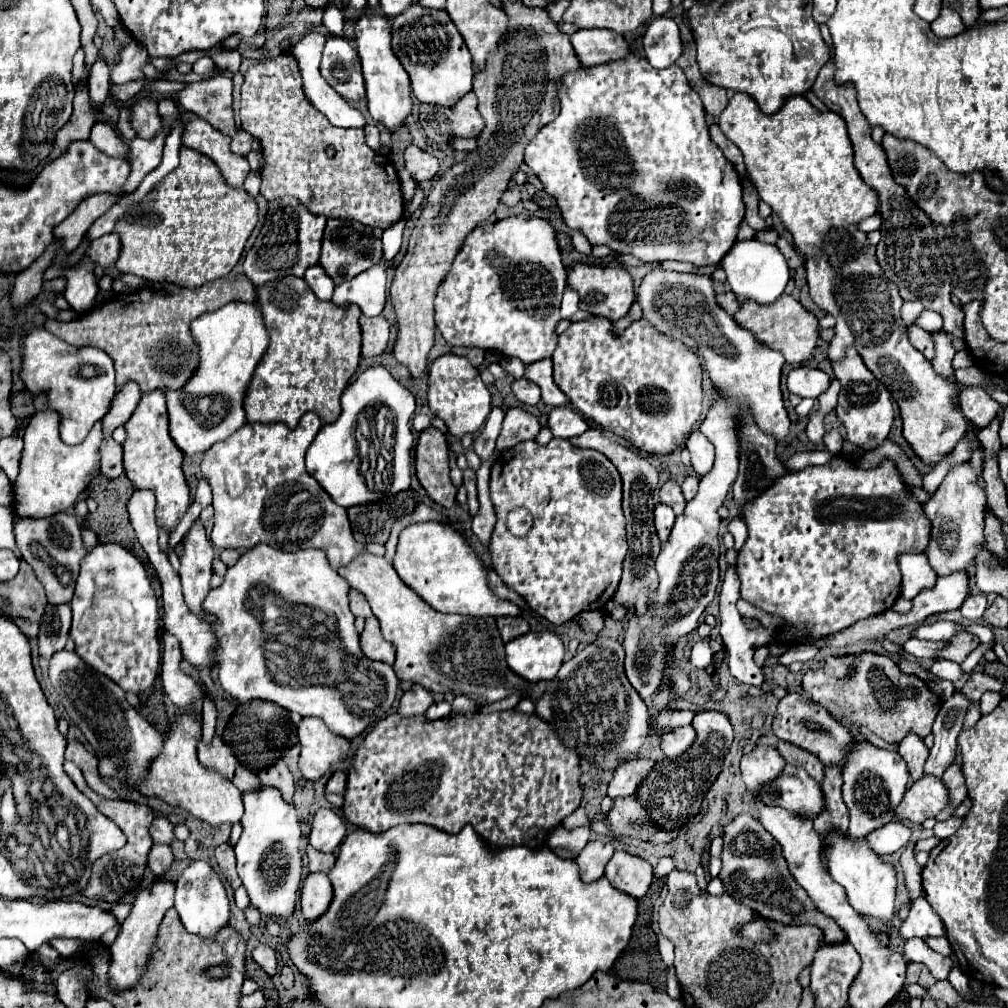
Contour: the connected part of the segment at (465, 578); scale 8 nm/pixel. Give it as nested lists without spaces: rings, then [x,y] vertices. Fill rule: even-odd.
[[[431,520],[407,526],[399,534],[393,566],[399,578],[439,612],[471,616],[517,616],[517,604],[493,594],[487,582],[487,564],[451,524]]]

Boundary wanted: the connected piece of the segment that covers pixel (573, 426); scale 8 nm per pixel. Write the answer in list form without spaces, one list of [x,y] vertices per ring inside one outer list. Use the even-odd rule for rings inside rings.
[[[559,406],[551,410],[547,424],[555,438],[571,438],[571,436],[583,434],[589,428],[585,418],[571,406]]]

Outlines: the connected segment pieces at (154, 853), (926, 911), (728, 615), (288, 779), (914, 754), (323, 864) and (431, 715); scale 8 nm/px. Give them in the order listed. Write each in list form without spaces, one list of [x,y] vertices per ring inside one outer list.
[[[153,844],[149,850],[149,868],[153,870],[155,876],[165,876],[169,866],[173,864],[175,856],[171,852],[169,844]]]
[[[921,894],[917,900],[913,900],[911,912],[905,918],[901,932],[901,938],[925,938],[925,936],[945,936],[945,924],[943,920],[933,914],[933,908],[929,906],[929,902],[925,900],[925,896]]]
[[[727,568],[727,574],[725,574],[725,580],[721,584],[721,638],[725,642],[725,648],[727,648],[727,658],[729,658],[729,670],[731,674],[743,682],[743,684],[749,684],[749,686],[761,686],[763,684],[763,672],[761,668],[753,662],[753,654],[759,646],[767,646],[773,638],[775,638],[775,628],[753,628],[749,630],[743,620],[741,620],[741,614],[737,612],[735,608],[735,588],[739,588],[739,582],[737,582],[737,572],[735,568]]]
[[[283,760],[275,762],[273,766],[267,766],[263,770],[259,770],[259,778],[263,784],[271,784],[277,786],[283,792],[285,802],[293,800],[293,776],[287,768],[287,764]]]
[[[907,734],[901,742],[899,742],[899,750],[897,750],[907,766],[909,766],[909,774],[913,780],[923,776],[923,766],[925,766],[925,758],[929,756],[929,750],[925,746],[925,742],[917,736],[917,734]]]
[[[307,844],[307,848],[305,848],[305,852],[307,852],[307,858],[309,858],[309,864],[307,864],[309,872],[313,872],[313,870],[323,870],[323,872],[327,874],[327,872],[331,870],[331,866],[333,866],[333,862],[335,862],[335,856],[315,854],[315,848],[309,846],[309,844]]]
[[[441,700],[441,702],[435,702],[435,704],[427,710],[427,718],[429,718],[429,720],[445,718],[449,712],[451,712],[451,704],[445,702],[445,700]]]

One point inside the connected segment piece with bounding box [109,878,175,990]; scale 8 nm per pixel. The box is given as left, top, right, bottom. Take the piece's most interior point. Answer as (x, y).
(132, 947)

